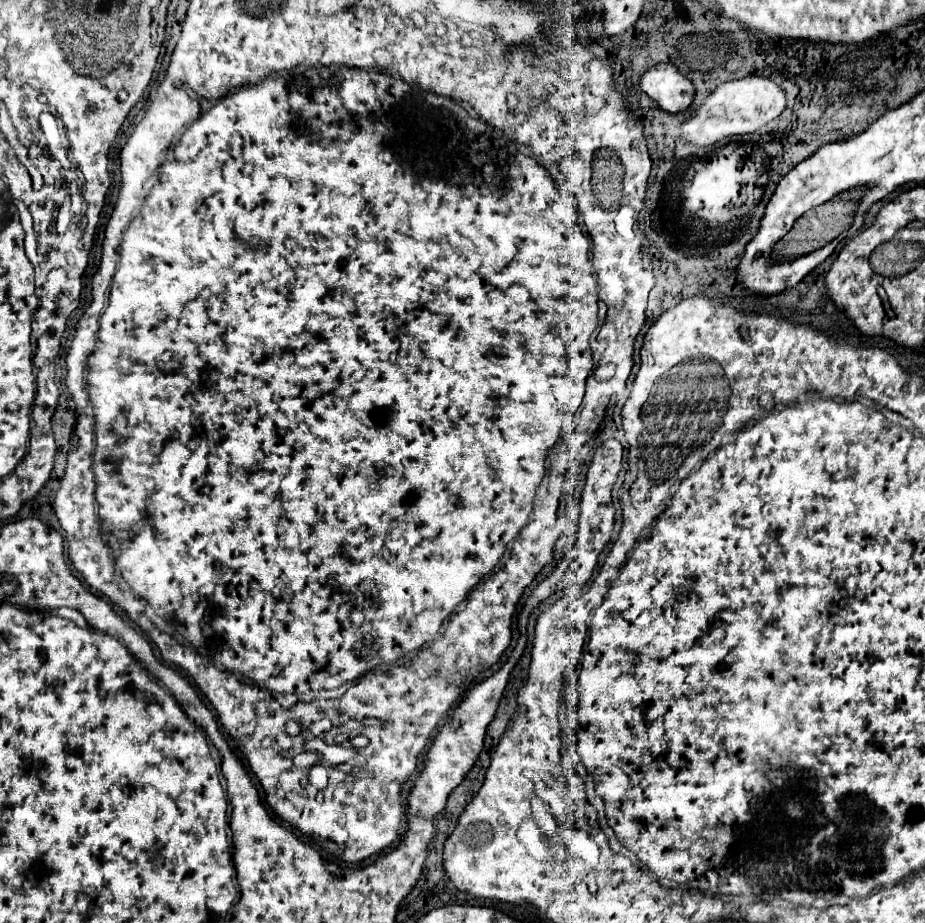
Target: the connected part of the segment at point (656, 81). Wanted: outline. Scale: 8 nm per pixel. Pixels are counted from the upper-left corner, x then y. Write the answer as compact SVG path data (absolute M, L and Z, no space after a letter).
M658 64L644 72L640 88L666 112L684 112L692 106L696 88L672 64Z

